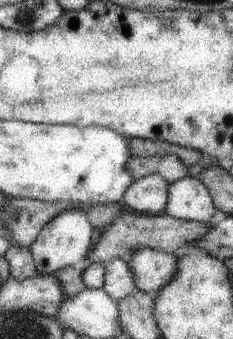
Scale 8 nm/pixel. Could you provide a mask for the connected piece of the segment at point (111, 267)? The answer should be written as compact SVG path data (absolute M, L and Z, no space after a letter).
M117 258L105 262L103 265L105 269L105 281L103 281L102 289L109 297L120 301L127 295L134 293L137 290L135 285L135 275L131 271L131 267L127 265L126 258Z

